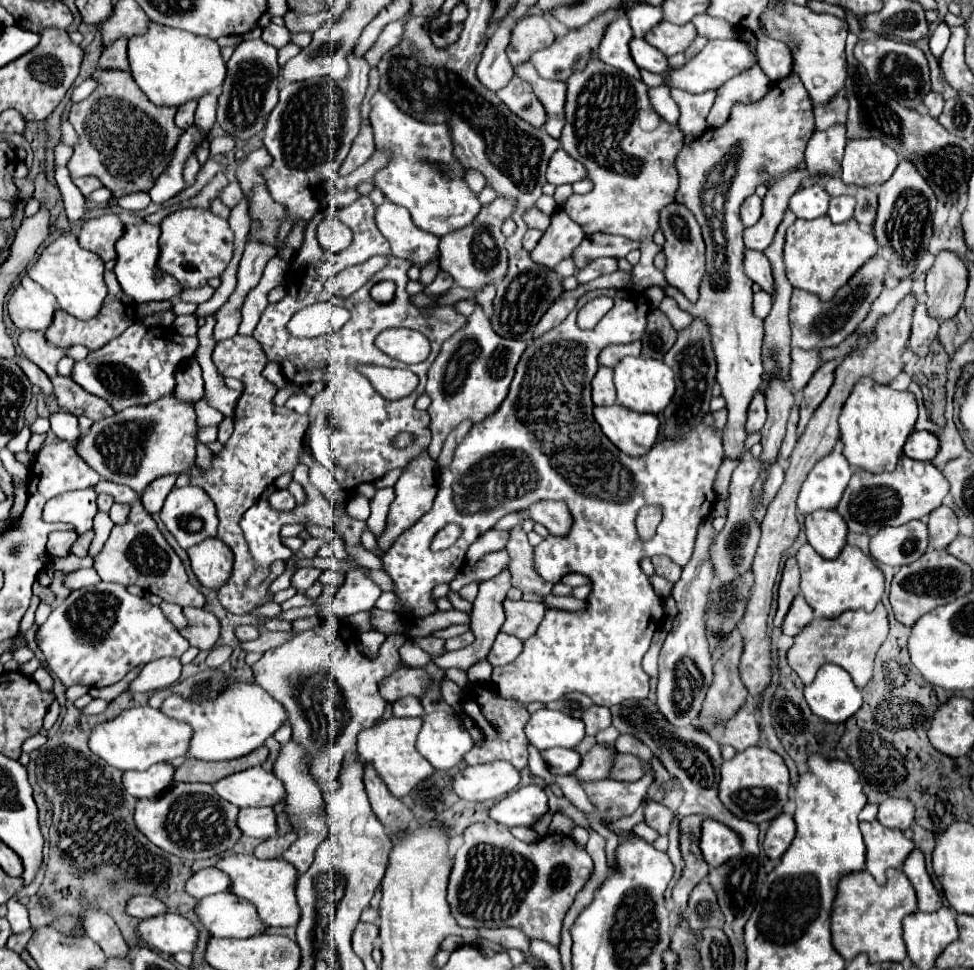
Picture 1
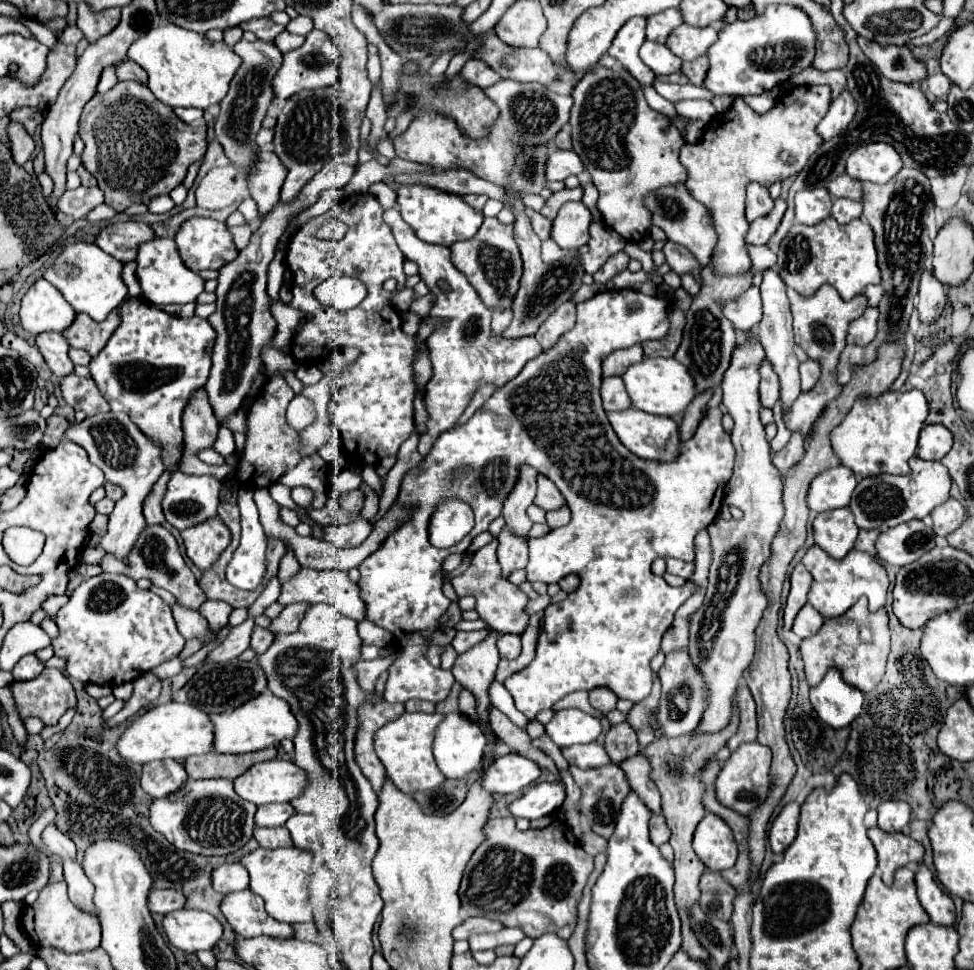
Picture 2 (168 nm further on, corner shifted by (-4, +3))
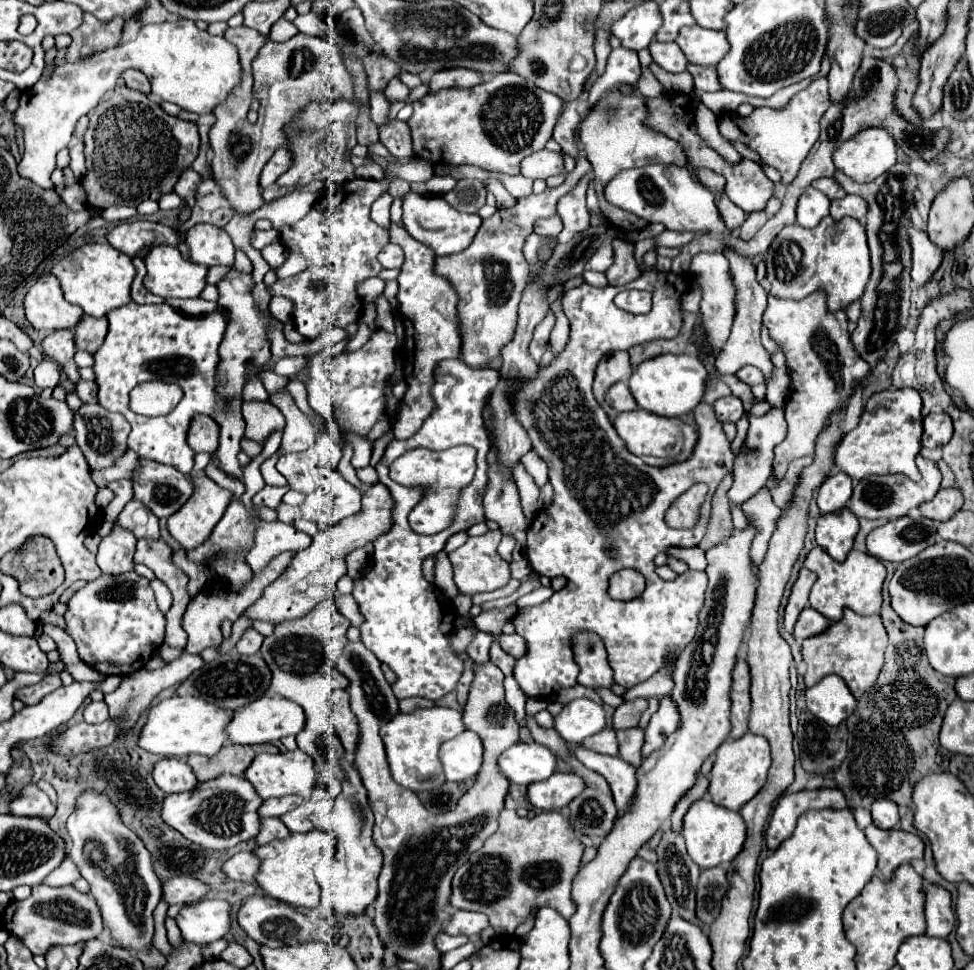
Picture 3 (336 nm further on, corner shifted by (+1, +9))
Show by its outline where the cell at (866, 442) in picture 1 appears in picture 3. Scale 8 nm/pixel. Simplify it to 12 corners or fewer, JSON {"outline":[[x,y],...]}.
{"outline":[[913,388],[869,398],[835,448],[853,480],[919,478],[921,396]]}

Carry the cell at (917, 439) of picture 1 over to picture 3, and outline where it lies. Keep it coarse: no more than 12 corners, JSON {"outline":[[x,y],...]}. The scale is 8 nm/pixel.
{"outline":[[929,414],[921,444],[941,448],[953,436],[951,416]]}

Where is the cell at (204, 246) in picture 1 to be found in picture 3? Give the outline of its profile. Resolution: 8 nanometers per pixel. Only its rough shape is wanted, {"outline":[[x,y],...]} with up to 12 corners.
{"outline":[[197,224],[185,234],[191,260],[231,266],[235,248],[223,228]]}

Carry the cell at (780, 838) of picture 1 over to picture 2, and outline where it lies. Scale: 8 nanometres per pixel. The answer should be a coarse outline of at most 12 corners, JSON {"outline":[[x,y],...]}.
{"outline":[[800,804],[782,808],[768,832],[770,848],[782,854],[794,842]]}

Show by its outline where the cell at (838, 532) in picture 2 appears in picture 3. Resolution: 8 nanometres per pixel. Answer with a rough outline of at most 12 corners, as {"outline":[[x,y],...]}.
{"outline":[[849,508],[823,514],[817,544],[837,562],[851,552],[859,522]]}

